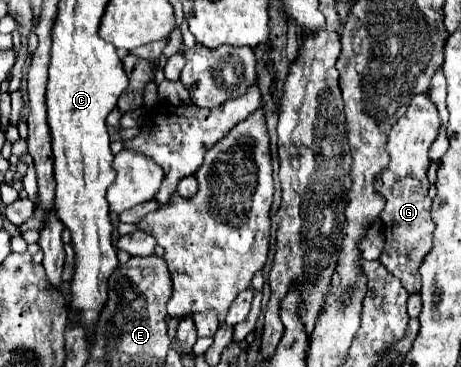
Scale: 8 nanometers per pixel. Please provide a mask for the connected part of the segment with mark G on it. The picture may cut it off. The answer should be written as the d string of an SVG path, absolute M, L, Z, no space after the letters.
M417 95L417 99L411 99L405 117L401 117L389 133L389 141L387 141L389 165L375 179L377 191L387 201L381 211L381 219L385 223L385 249L379 261L387 267L391 275L395 275L401 281L401 285L409 293L421 291L419 267L425 255L433 247L435 223L431 219L431 199L427 195L429 189L427 169L431 163L429 147L439 133L439 125L441 125L439 111L429 101L427 95Z

